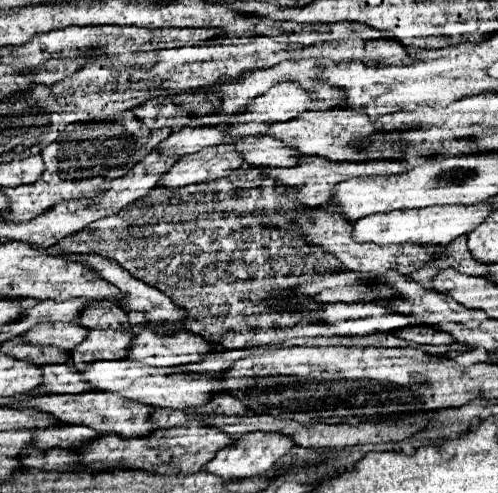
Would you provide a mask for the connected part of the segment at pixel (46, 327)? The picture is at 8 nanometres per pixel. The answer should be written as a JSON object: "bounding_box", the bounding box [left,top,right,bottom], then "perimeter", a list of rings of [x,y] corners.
{"bounding_box":[20,323,86,351],"perimeter":[[[38,323],[20,337],[30,345],[54,345],[60,351],[72,351],[86,337],[86,327],[78,323]]]}

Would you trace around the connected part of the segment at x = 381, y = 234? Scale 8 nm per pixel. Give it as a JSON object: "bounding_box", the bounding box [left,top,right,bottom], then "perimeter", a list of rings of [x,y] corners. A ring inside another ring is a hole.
{"bounding_box":[352,205,482,245],"perimeter":[[[444,205],[444,207],[424,207],[368,215],[352,223],[352,239],[356,243],[418,243],[418,245],[446,245],[460,235],[468,235],[474,223],[482,223],[482,207],[478,205]]]}

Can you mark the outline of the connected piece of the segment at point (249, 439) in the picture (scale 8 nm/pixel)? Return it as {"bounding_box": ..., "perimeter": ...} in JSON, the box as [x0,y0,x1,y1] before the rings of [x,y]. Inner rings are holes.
{"bounding_box":[206,431,294,477],"perimeter":[[[254,431],[254,433],[246,433],[240,439],[236,439],[232,445],[224,447],[222,451],[218,451],[214,455],[214,459],[210,463],[206,463],[206,471],[214,473],[218,477],[254,477],[260,473],[266,473],[268,469],[272,469],[272,465],[286,455],[292,449],[294,441],[288,435],[282,433],[264,433],[264,431]]]}

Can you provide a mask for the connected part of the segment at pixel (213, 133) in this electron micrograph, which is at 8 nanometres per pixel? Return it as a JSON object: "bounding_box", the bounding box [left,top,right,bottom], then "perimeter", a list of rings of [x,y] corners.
{"bounding_box":[156,127,228,155],"perimeter":[[[182,127],[172,131],[168,139],[164,139],[156,149],[166,155],[188,155],[198,153],[204,147],[220,145],[228,139],[224,127]]]}

